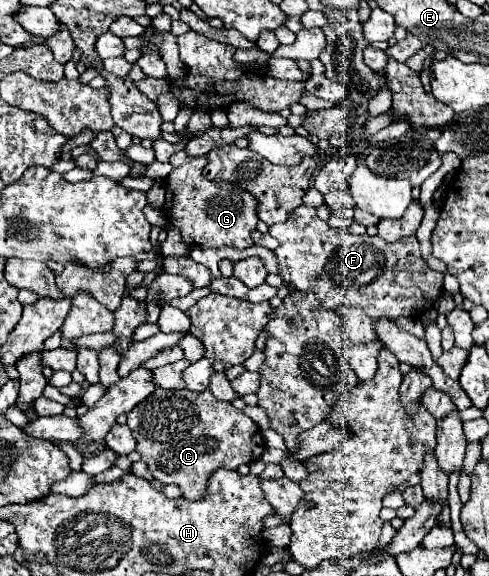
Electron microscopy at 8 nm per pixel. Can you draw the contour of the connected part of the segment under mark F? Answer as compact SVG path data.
M299 205L285 223L269 227L269 233L279 239L279 247L273 251L279 265L279 275L285 283L299 291L313 291L325 309L337 309L343 303L355 303L365 309L365 313L377 321L379 317L421 317L443 291L443 273L433 271L419 255L417 239L403 237L403 241L383 241L381 237L351 235L349 231L333 231L325 221L315 215L313 207Z

